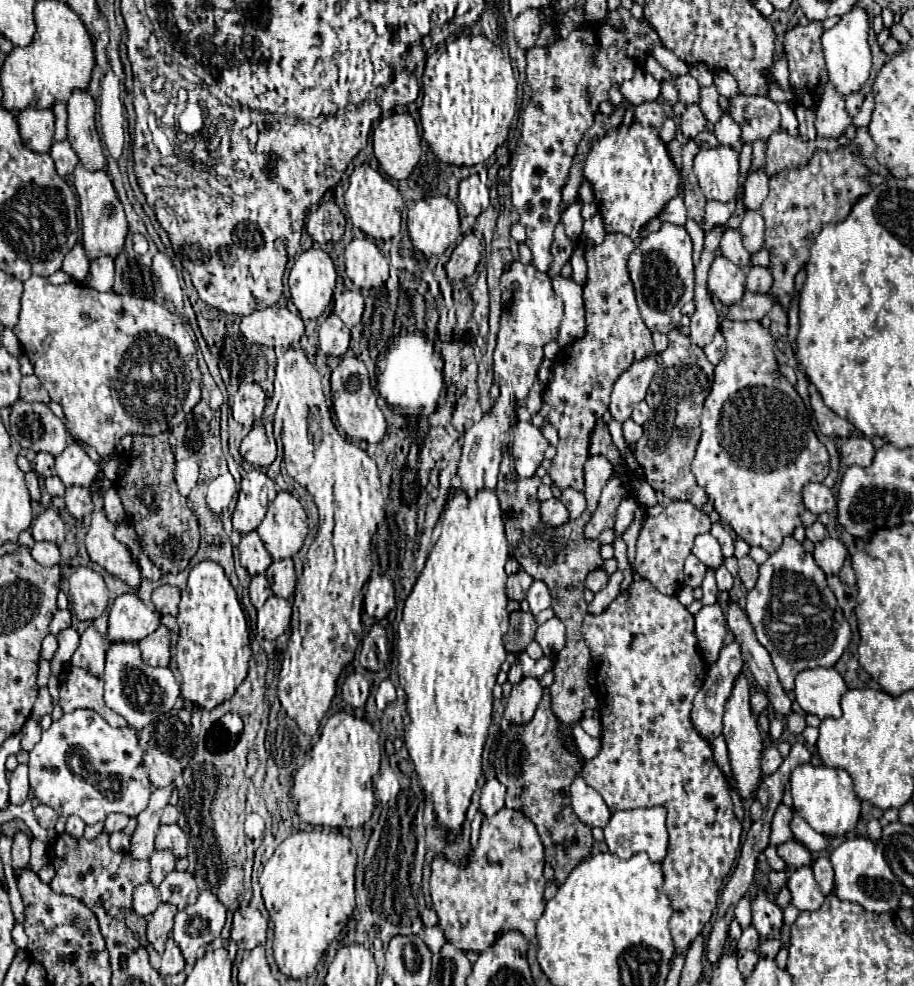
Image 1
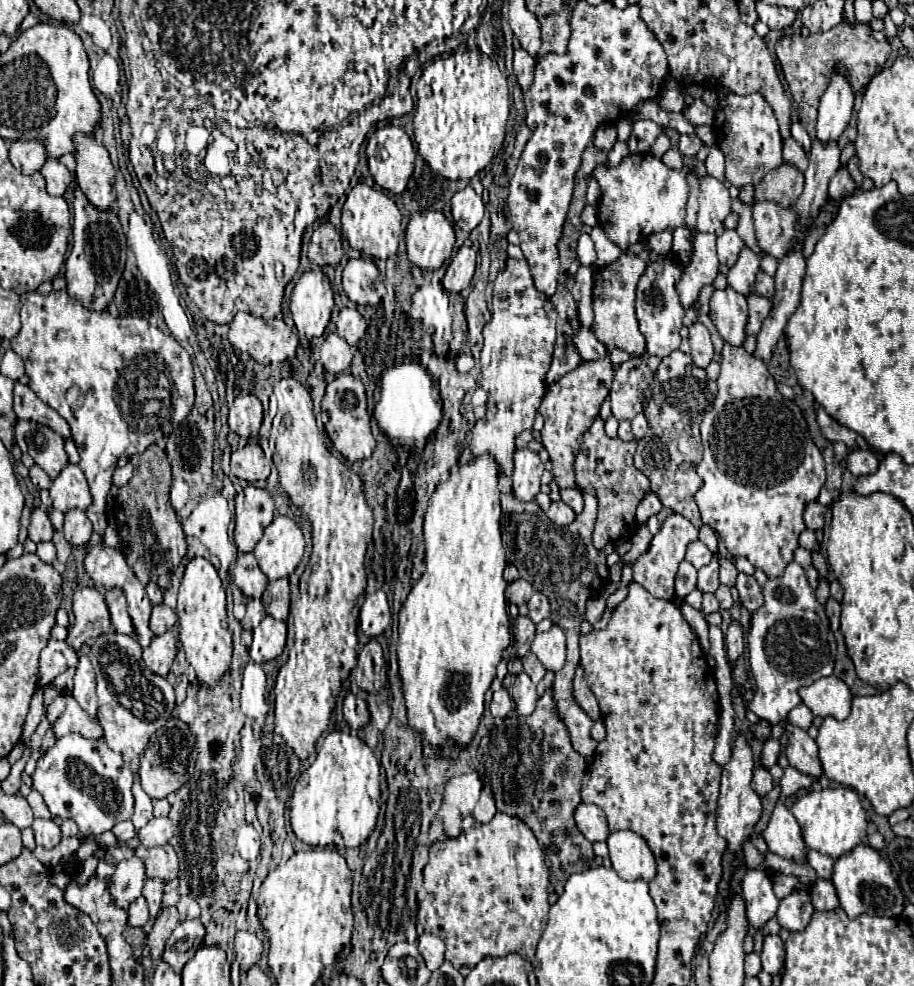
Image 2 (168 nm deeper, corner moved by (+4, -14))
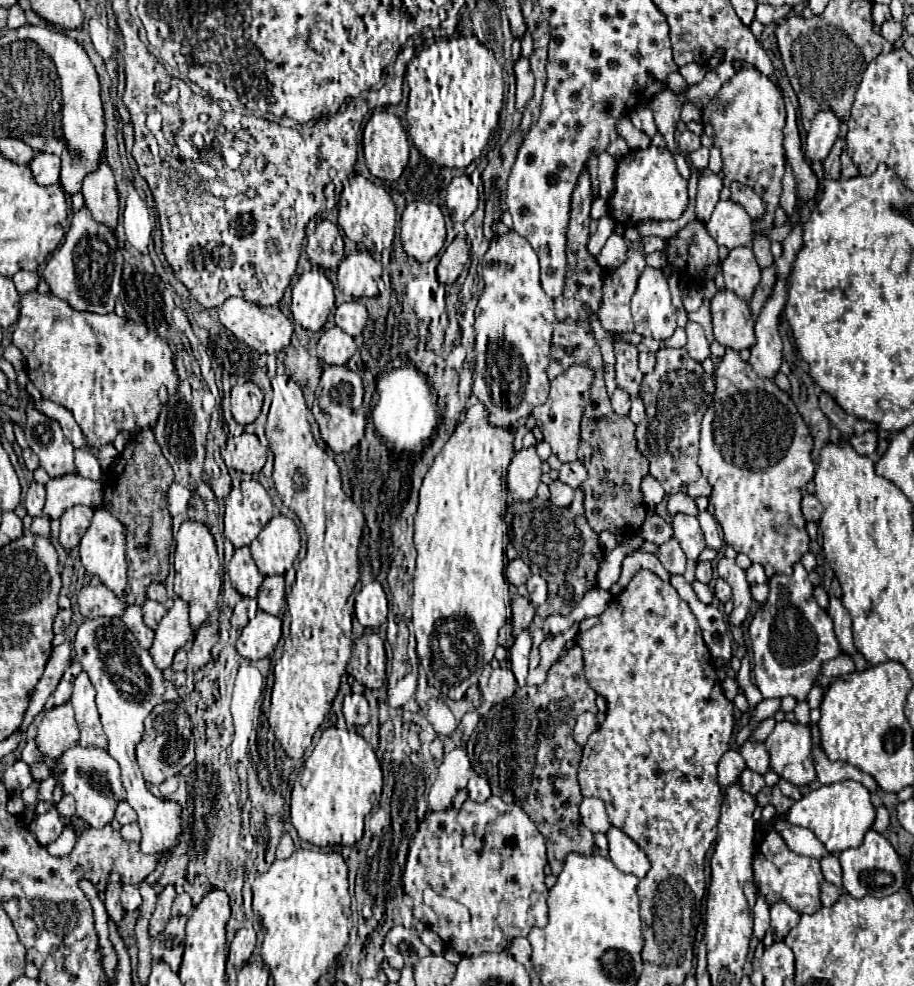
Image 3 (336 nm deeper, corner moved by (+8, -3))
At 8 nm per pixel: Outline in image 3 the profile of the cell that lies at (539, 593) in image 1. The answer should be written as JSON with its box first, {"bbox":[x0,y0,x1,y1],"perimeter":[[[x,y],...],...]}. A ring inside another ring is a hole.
{"bbox":[527,575,547,607],"perimeter":[[[533,575],[527,581],[527,589],[529,589],[529,599],[535,607],[545,603],[545,599],[547,599],[547,581],[541,575]]]}

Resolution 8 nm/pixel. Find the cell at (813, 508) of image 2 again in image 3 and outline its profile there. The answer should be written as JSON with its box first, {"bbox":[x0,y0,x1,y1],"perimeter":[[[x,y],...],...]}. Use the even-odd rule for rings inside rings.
{"bbox":[803,495,823,521],"perimeter":[[[805,495],[803,497],[803,515],[807,521],[819,521],[821,519],[821,513],[823,513],[823,507],[819,503],[819,499],[815,495]]]}

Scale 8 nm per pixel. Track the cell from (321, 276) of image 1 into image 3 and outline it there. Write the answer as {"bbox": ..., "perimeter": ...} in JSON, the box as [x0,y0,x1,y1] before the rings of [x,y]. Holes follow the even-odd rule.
{"bbox":[291,267,333,333],"perimeter":[[[319,267],[303,273],[293,287],[291,313],[295,323],[313,333],[321,331],[333,307],[333,283],[325,277],[325,273]]]}

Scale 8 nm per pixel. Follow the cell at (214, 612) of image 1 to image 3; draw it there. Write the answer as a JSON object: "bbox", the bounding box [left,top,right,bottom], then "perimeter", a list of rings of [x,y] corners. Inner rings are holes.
{"bbox":[175,521,222,631],"perimeter":[[[185,521],[179,527],[179,533],[175,535],[175,593],[189,603],[191,613],[191,627],[197,631],[205,621],[207,615],[215,609],[219,587],[222,579],[219,579],[219,571],[222,564],[217,559],[217,547],[215,539],[205,523],[199,521]]]}

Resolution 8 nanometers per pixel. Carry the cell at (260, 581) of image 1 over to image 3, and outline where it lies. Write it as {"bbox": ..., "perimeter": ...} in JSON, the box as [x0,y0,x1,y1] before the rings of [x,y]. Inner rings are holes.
{"bbox":[230,597,257,629],"perimeter":[[[243,597],[233,609],[233,615],[230,620],[231,625],[237,629],[243,629],[252,616],[251,611],[255,608],[257,610],[257,607],[257,599]]]}

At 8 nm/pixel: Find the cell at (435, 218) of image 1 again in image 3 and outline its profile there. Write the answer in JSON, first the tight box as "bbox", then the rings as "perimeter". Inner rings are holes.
{"bbox":[401,203,445,261],"perimeter":[[[409,203],[401,215],[401,245],[415,261],[433,259],[445,243],[445,219],[433,203]]]}

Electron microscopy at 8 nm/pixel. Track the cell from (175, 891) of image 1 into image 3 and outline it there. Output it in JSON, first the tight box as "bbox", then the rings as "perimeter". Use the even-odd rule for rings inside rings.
{"bbox":[171,892,193,917],"perimeter":[[[184,892],[175,898],[171,909],[171,916],[176,917],[180,915],[187,915],[193,907],[190,895]]]}

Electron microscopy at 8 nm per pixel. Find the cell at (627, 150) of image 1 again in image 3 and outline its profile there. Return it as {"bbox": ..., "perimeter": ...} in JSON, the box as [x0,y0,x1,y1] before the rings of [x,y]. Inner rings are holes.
{"bbox":[609,145,687,227],"perimeter":[[[651,145],[647,149],[637,149],[619,161],[615,173],[615,191],[609,203],[609,215],[625,227],[635,227],[645,219],[675,221],[687,209],[687,179],[679,175],[667,147],[661,149]]]}

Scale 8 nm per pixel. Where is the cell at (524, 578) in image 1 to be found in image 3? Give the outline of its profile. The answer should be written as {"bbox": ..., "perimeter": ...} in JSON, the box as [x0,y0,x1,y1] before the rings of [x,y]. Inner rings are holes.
{"bbox":[505,557,531,585],"perimeter":[[[517,557],[517,559],[509,561],[505,575],[507,575],[507,579],[509,579],[511,585],[521,585],[521,583],[527,583],[527,579],[531,577],[531,569],[529,569],[529,565],[525,565],[525,563]]]}

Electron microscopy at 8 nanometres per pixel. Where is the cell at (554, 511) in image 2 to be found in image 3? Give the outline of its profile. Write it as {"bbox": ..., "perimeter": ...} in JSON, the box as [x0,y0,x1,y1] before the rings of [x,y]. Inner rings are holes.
{"bbox":[549,479,573,507],"perimeter":[[[557,479],[557,481],[553,481],[553,483],[549,485],[549,489],[551,489],[551,503],[553,503],[553,505],[557,505],[557,507],[567,507],[567,503],[571,503],[571,499],[573,499],[573,489],[571,489],[569,485],[565,485],[565,483],[561,483],[561,481]]]}

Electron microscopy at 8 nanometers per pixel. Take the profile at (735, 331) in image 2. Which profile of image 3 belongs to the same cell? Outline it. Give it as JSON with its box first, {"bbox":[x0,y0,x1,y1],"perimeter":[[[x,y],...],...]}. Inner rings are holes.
{"bbox":[711,291,755,351],"perimeter":[[[719,291],[711,299],[711,317],[715,341],[733,351],[751,349],[755,345],[755,319],[749,305],[731,291]]]}

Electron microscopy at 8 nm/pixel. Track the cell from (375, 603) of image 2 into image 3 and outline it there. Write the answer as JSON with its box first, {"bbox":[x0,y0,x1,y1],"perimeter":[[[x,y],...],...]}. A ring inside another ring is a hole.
{"bbox":[355,581,387,629],"perimeter":[[[379,581],[361,587],[355,597],[355,617],[363,627],[373,629],[387,622],[387,597]]]}

